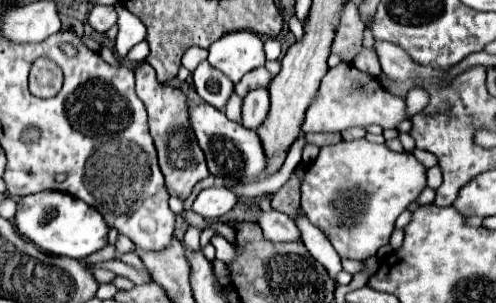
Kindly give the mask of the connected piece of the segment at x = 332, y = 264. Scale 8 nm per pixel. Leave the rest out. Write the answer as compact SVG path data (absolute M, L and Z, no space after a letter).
M300 213L300 215L296 217L296 227L298 227L300 233L302 233L302 241L304 241L306 249L312 253L312 257L316 257L316 259L328 269L330 277L334 279L334 277L338 275L338 271L342 269L342 265L340 265L338 253L334 251L334 247L332 247L330 241L326 239L326 235L324 235L318 227L314 227L314 225L306 219L304 213Z

